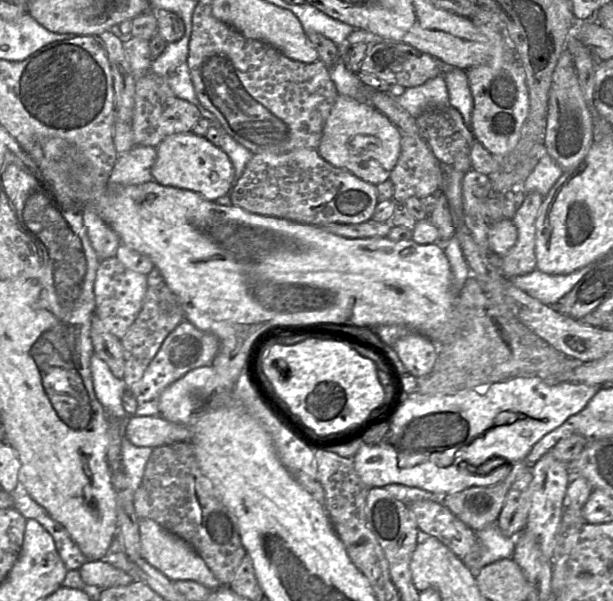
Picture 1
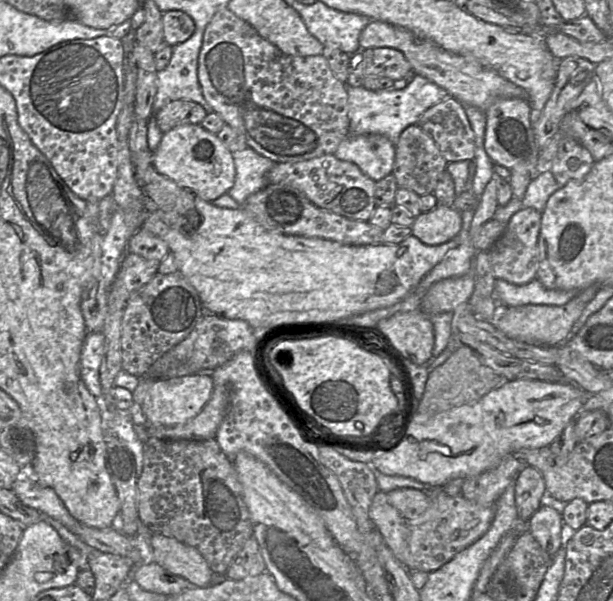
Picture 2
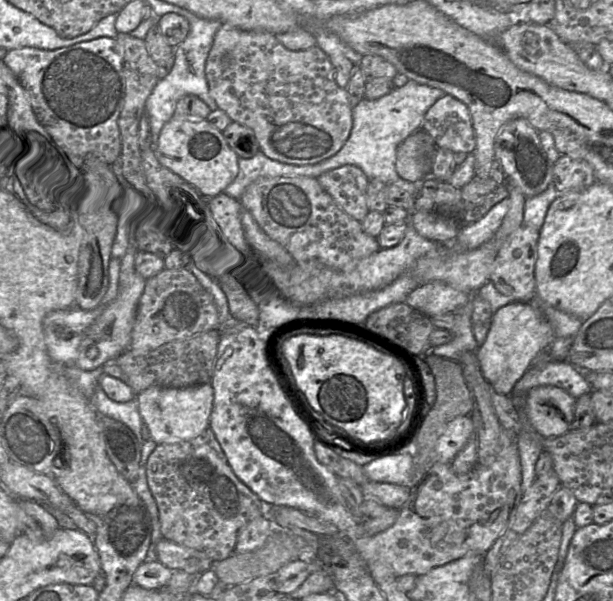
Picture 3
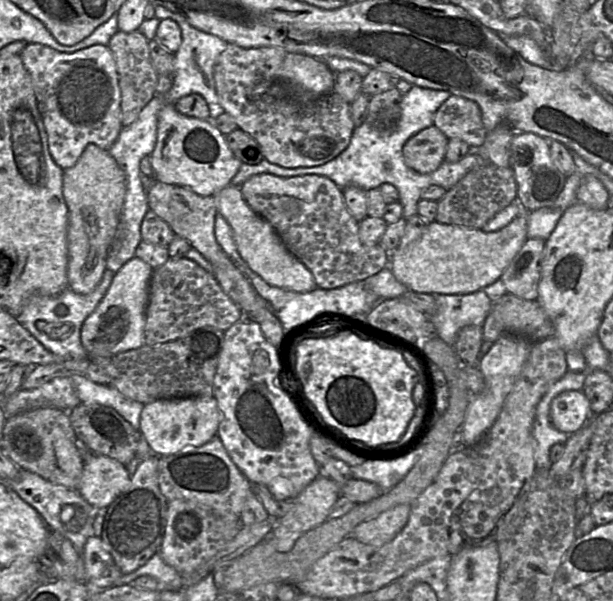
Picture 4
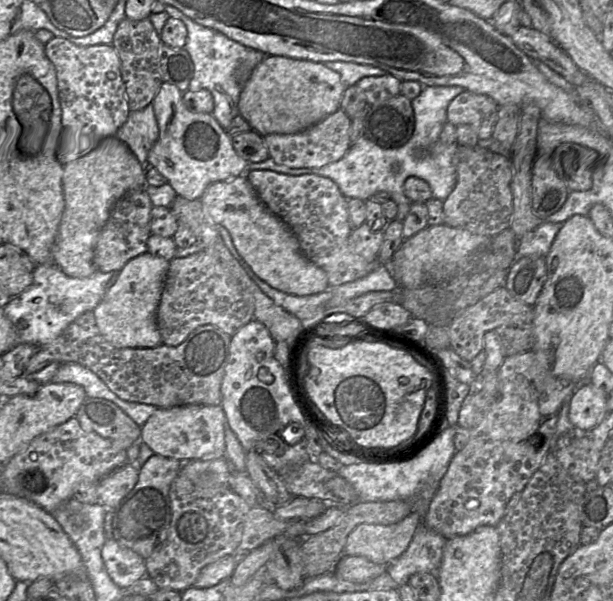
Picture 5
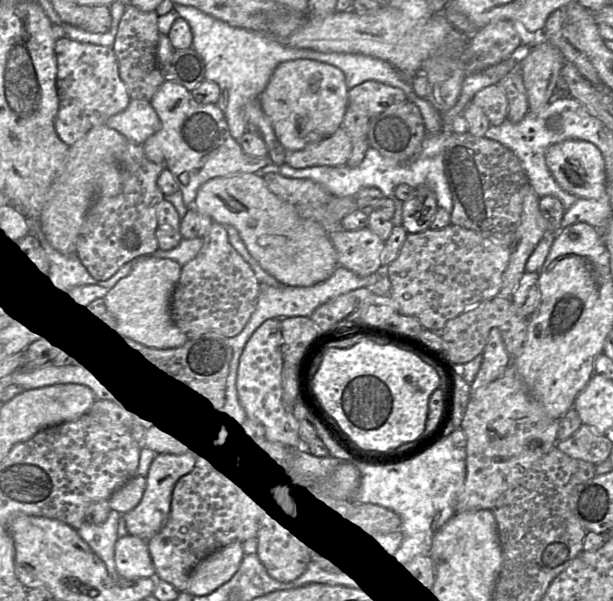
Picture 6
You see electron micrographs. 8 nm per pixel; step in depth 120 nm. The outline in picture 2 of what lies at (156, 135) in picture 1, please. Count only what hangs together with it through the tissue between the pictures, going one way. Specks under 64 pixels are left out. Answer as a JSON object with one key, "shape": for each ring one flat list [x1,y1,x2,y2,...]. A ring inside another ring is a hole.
{"shape":[[180,99,169,102,153,116,161,132,166,133,177,126,200,124,206,115,200,104]]}

